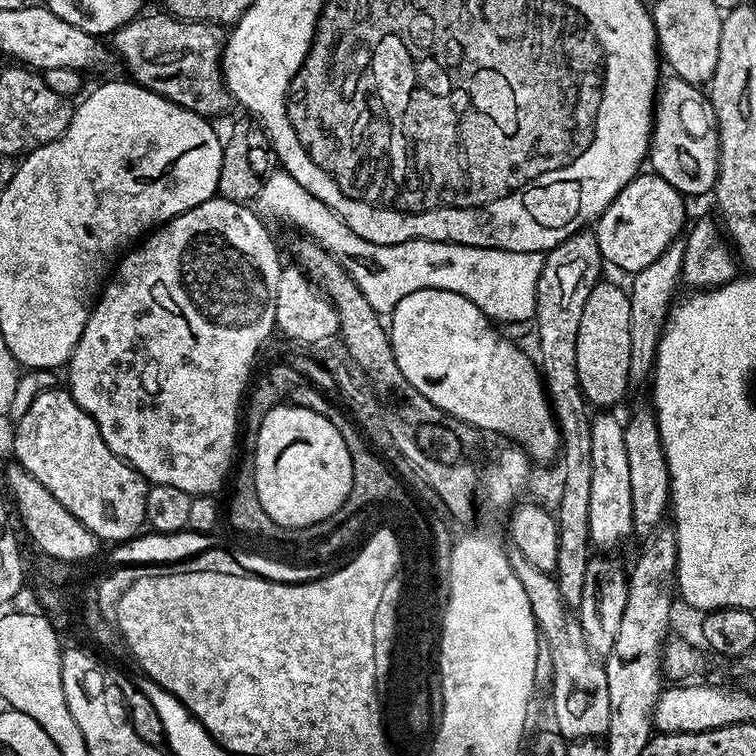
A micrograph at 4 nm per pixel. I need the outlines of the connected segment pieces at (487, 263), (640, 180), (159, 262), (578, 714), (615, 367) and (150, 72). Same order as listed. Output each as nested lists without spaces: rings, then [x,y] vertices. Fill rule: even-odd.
[[[272,170],[264,177],[258,204],[265,217],[273,216],[292,228],[301,228],[307,239],[318,241],[348,271],[350,278],[354,278],[358,290],[362,290],[362,298],[366,298],[378,313],[391,314],[406,294],[433,288],[470,298],[470,302],[486,313],[489,320],[501,325],[531,321],[536,315],[538,278],[545,258],[543,252],[475,248],[447,244],[444,240],[411,240],[401,244],[366,242],[366,238],[358,238],[358,234],[354,234],[354,230],[350,230],[350,226],[346,226],[346,222],[342,222],[339,214],[326,206],[322,198],[314,198],[306,186],[298,186],[292,175],[283,170]]]
[[[651,170],[635,176],[620,191],[618,198],[614,198],[610,206],[606,206],[594,225],[598,250],[604,264],[613,264],[628,274],[638,273],[650,266],[685,231],[684,204],[685,197],[674,190],[674,186],[666,182],[666,178],[657,176]]]
[[[213,198],[178,214],[143,237],[115,265],[110,279],[105,283],[96,303],[92,305],[92,312],[82,330],[82,338],[78,338],[78,346],[74,346],[66,365],[68,391],[71,392],[74,402],[78,402],[78,406],[82,406],[82,410],[86,410],[86,414],[94,418],[98,430],[102,430],[106,446],[110,446],[112,453],[125,460],[152,484],[178,486],[178,490],[186,490],[193,497],[219,493],[219,488],[223,484],[225,487],[229,479],[238,443],[238,425],[242,420],[242,401],[254,376],[252,367],[256,364],[260,347],[267,342],[268,335],[276,328],[274,298],[278,290],[282,261],[276,253],[276,244],[272,241],[267,226],[263,224],[265,221],[255,211],[252,213],[250,208],[247,203]]]
[[[507,545],[505,552],[511,570],[518,577],[522,590],[529,599],[539,635],[548,642],[552,653],[553,678],[552,716],[556,719],[555,731],[561,732],[565,740],[596,740],[607,733],[610,726],[610,686],[606,686],[606,674],[597,656],[591,652],[579,623],[570,617],[569,609],[558,590],[551,573],[538,570],[530,565],[517,547]]]
[[[601,282],[590,290],[590,298],[582,306],[582,322],[578,325],[578,382],[589,405],[596,410],[615,409],[615,404],[630,392],[630,302],[624,288]]]
[[[160,12],[154,13],[153,16],[137,16],[129,24],[123,24],[111,37],[110,44],[115,55],[117,52],[121,62],[128,67],[127,75],[142,87],[157,92],[159,96],[164,96],[170,102],[196,112],[199,116],[213,118],[212,116],[220,116],[223,112],[230,111],[234,108],[234,101],[232,93],[224,84],[222,71],[225,29],[218,24],[208,24],[205,20],[179,20],[177,16]]]

